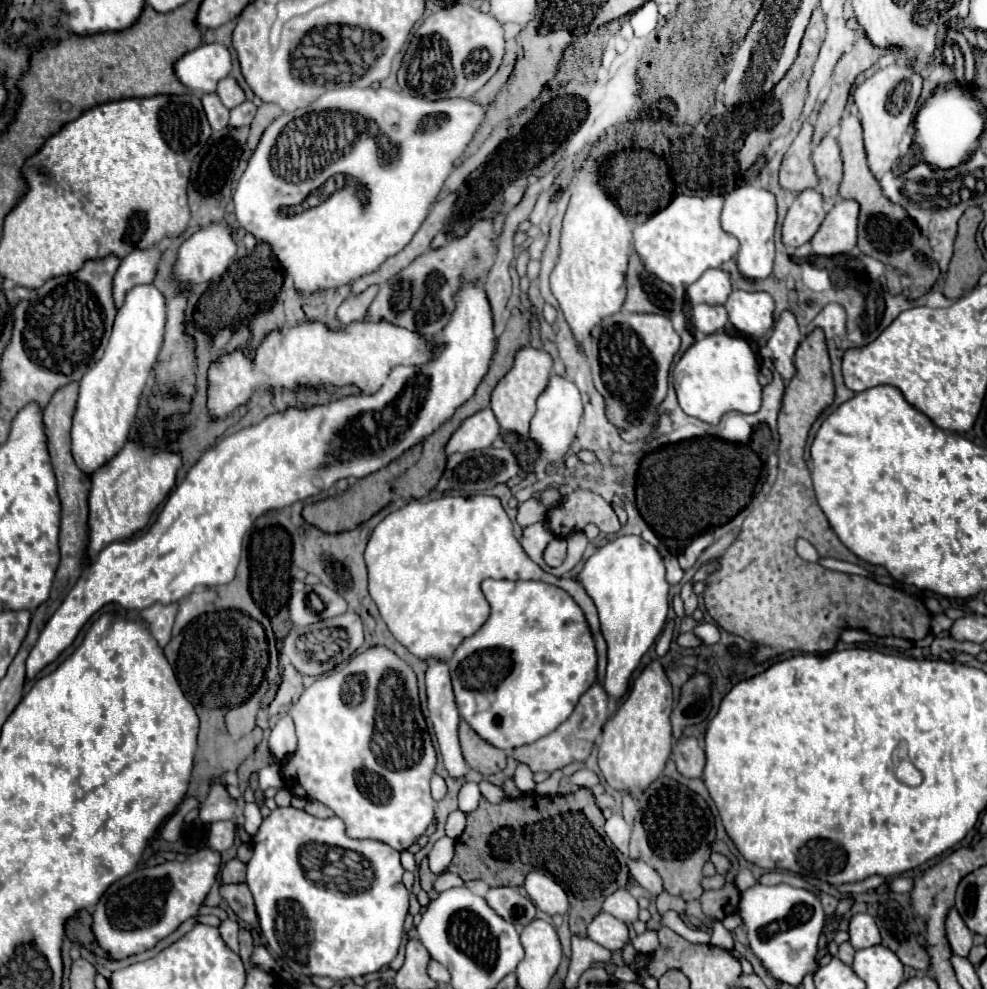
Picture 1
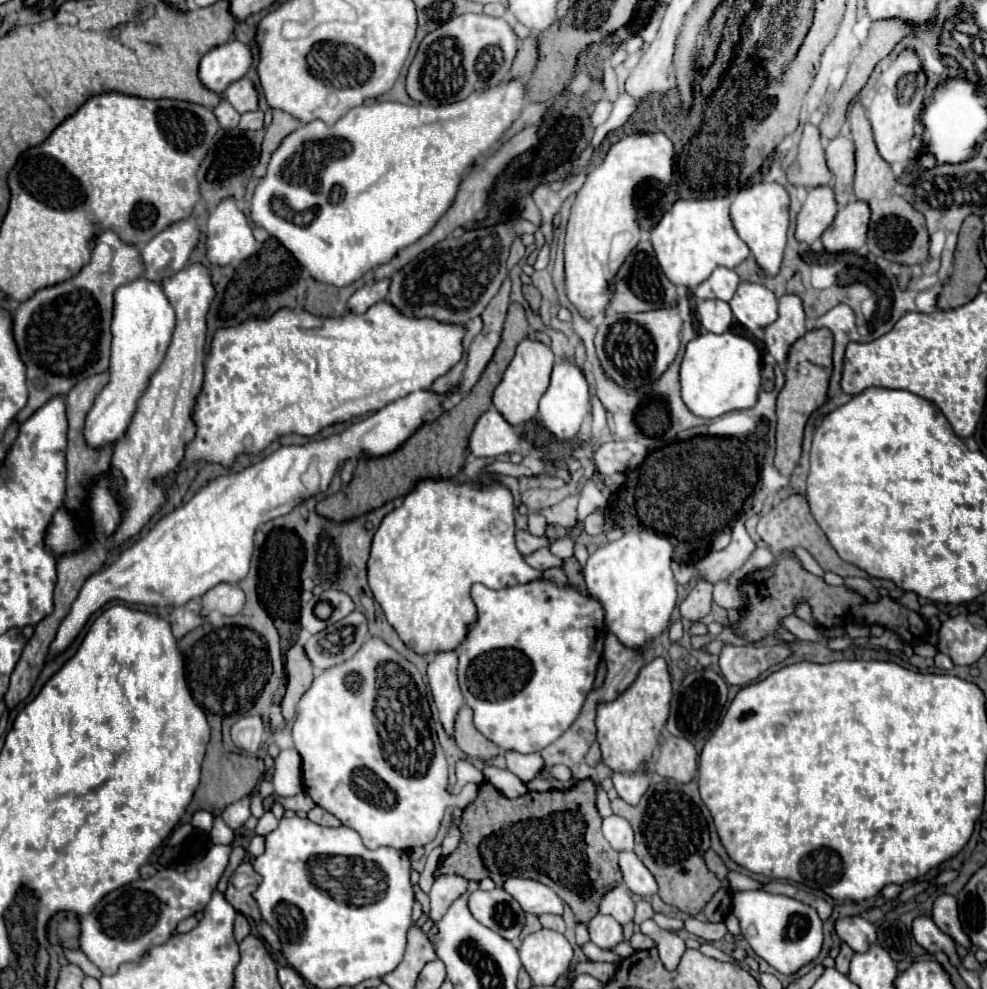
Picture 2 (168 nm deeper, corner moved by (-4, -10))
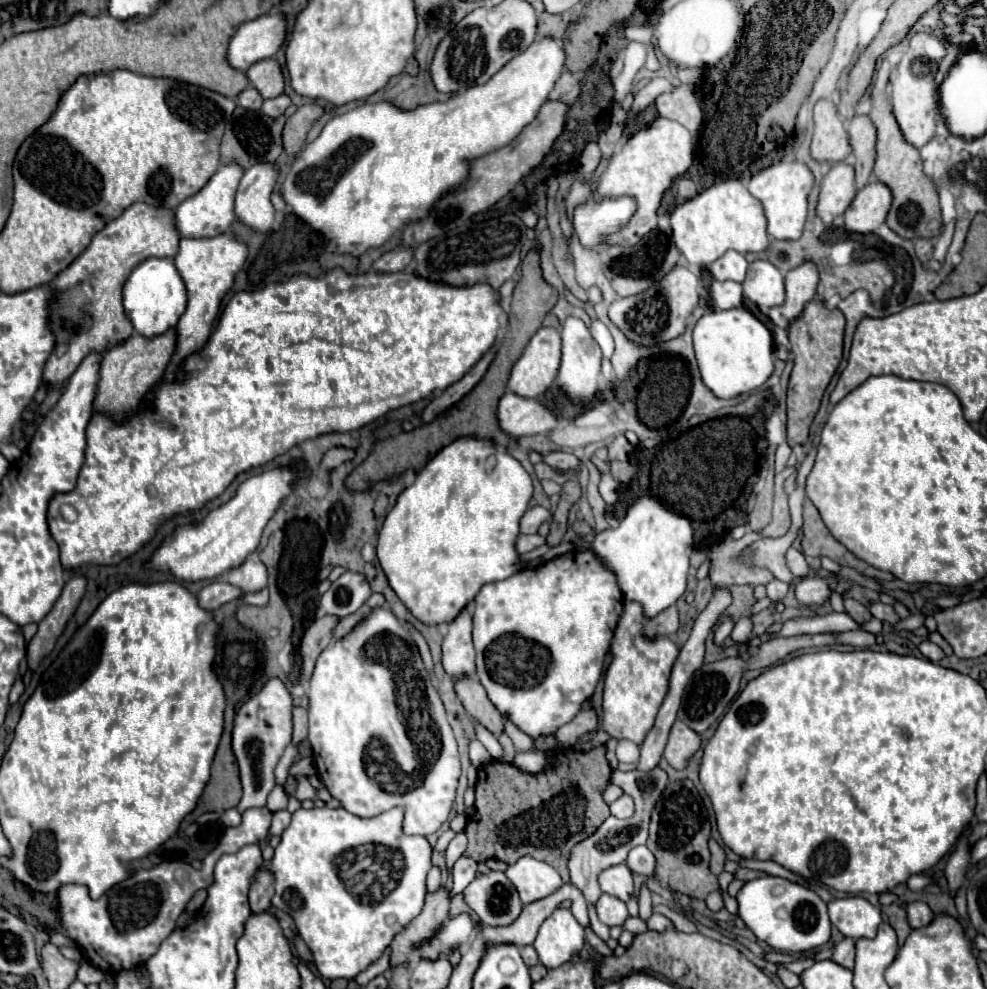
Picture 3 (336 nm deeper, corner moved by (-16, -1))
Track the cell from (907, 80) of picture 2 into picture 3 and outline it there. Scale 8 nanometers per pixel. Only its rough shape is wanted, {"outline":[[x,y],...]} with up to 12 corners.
{"outline":[[916,33],[890,77],[904,139],[924,147],[936,131],[934,75],[944,43]]}

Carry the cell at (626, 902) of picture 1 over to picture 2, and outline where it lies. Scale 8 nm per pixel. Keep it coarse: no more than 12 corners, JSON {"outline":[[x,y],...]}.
{"outline":[[624,884],[602,896],[600,914],[620,924],[632,922],[634,902]]}

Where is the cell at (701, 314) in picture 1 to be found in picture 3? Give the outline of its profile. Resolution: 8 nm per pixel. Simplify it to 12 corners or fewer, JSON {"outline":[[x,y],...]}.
{"outline":[[714,281],[710,297],[716,309],[742,307],[742,285]]}

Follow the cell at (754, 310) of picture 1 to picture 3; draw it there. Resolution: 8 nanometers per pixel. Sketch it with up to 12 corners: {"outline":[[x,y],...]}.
{"outline":[[754,261],[742,283],[758,307],[784,305],[784,277],[770,261]]}

